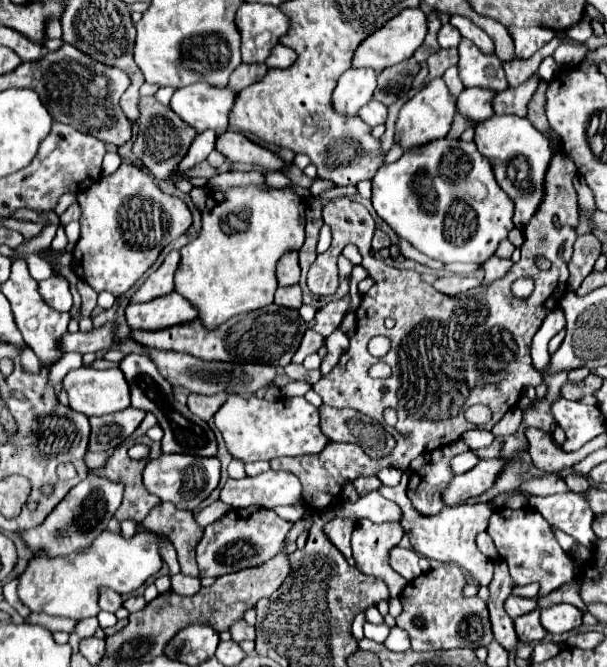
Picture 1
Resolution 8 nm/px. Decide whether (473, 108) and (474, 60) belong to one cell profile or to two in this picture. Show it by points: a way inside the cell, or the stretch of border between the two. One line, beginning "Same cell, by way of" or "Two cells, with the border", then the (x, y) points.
Two cells, with the border (464, 88), (486, 87), (494, 89), (497, 92)

